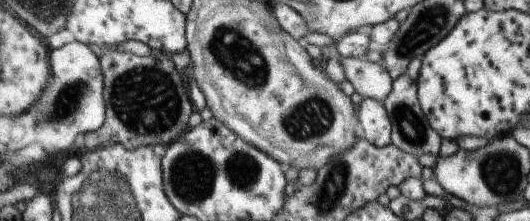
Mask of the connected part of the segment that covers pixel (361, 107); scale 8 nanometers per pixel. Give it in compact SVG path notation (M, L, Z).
M362 99L356 105L356 116L366 142L376 148L390 144L391 124L380 101Z

